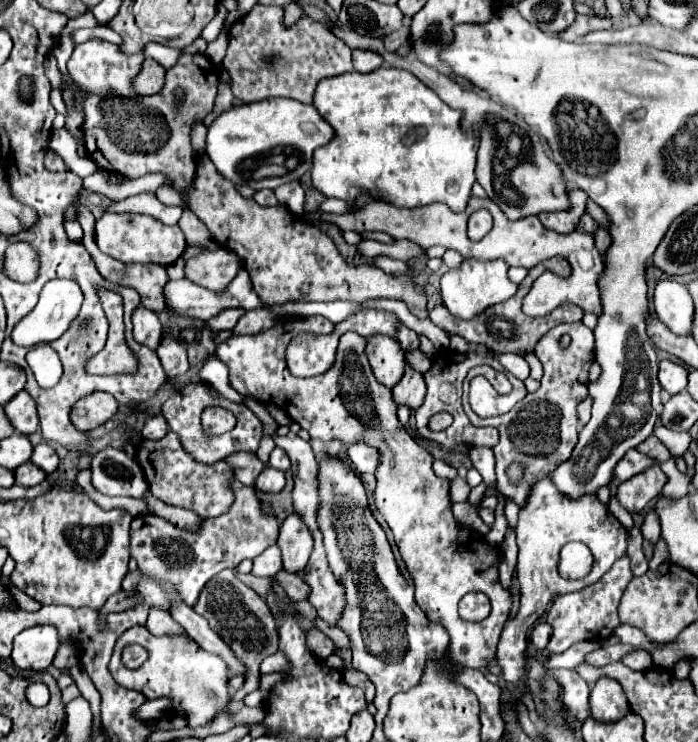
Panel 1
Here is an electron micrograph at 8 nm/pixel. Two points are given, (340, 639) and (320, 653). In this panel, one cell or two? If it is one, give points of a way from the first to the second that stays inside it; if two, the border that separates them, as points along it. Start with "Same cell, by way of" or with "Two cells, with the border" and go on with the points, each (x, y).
Two cells, with the border (316, 626), (334, 642), (337, 648)

